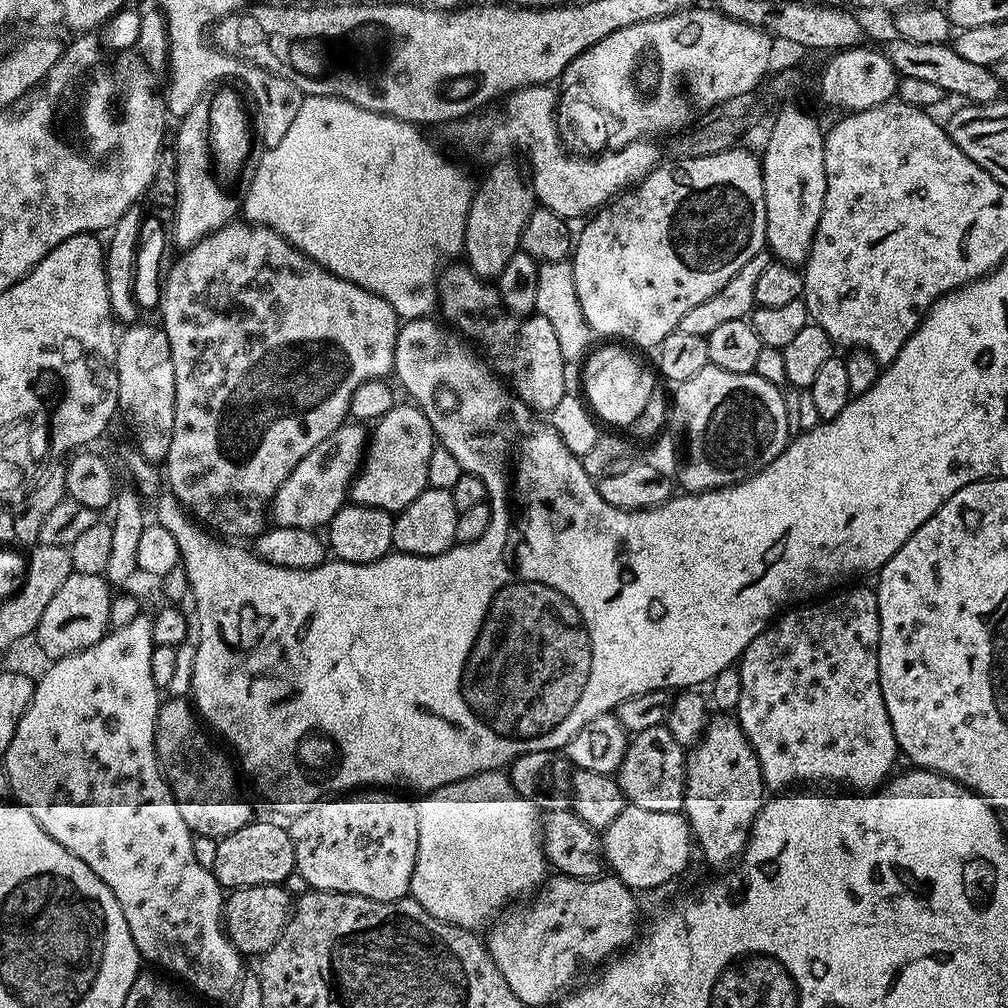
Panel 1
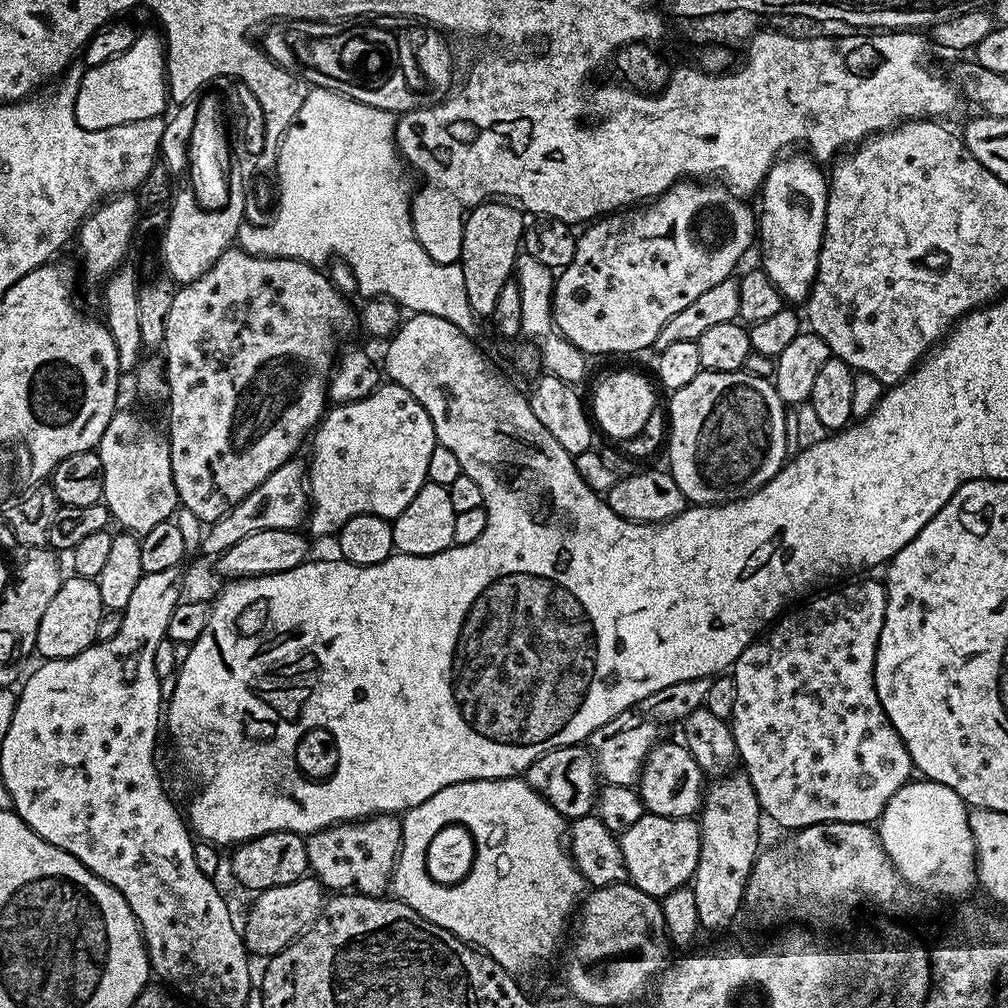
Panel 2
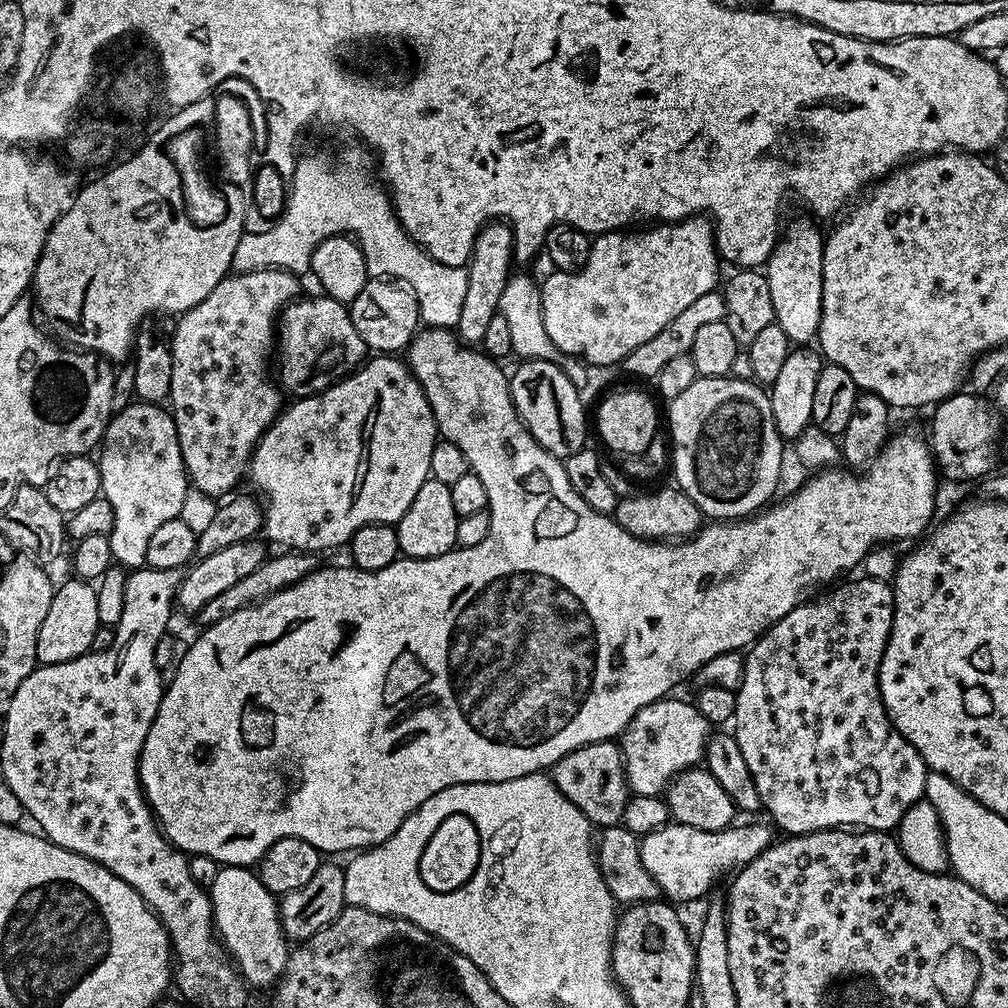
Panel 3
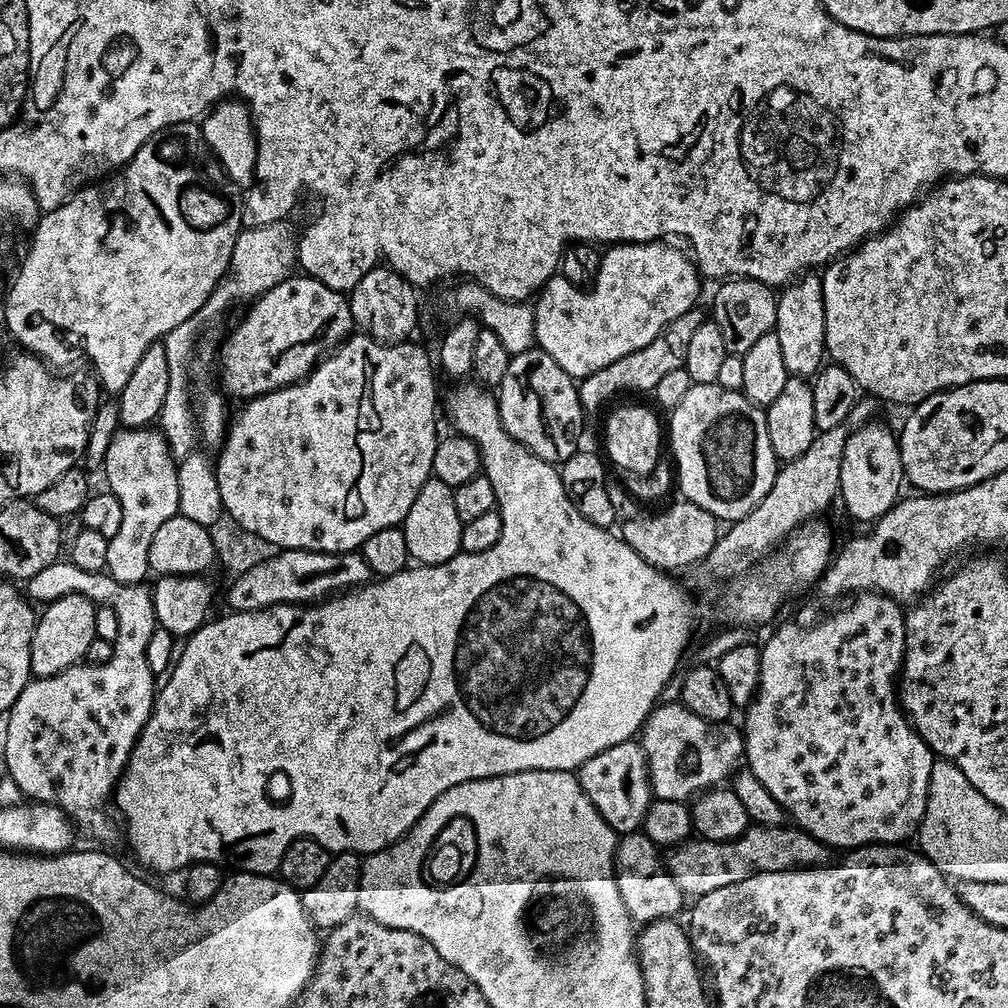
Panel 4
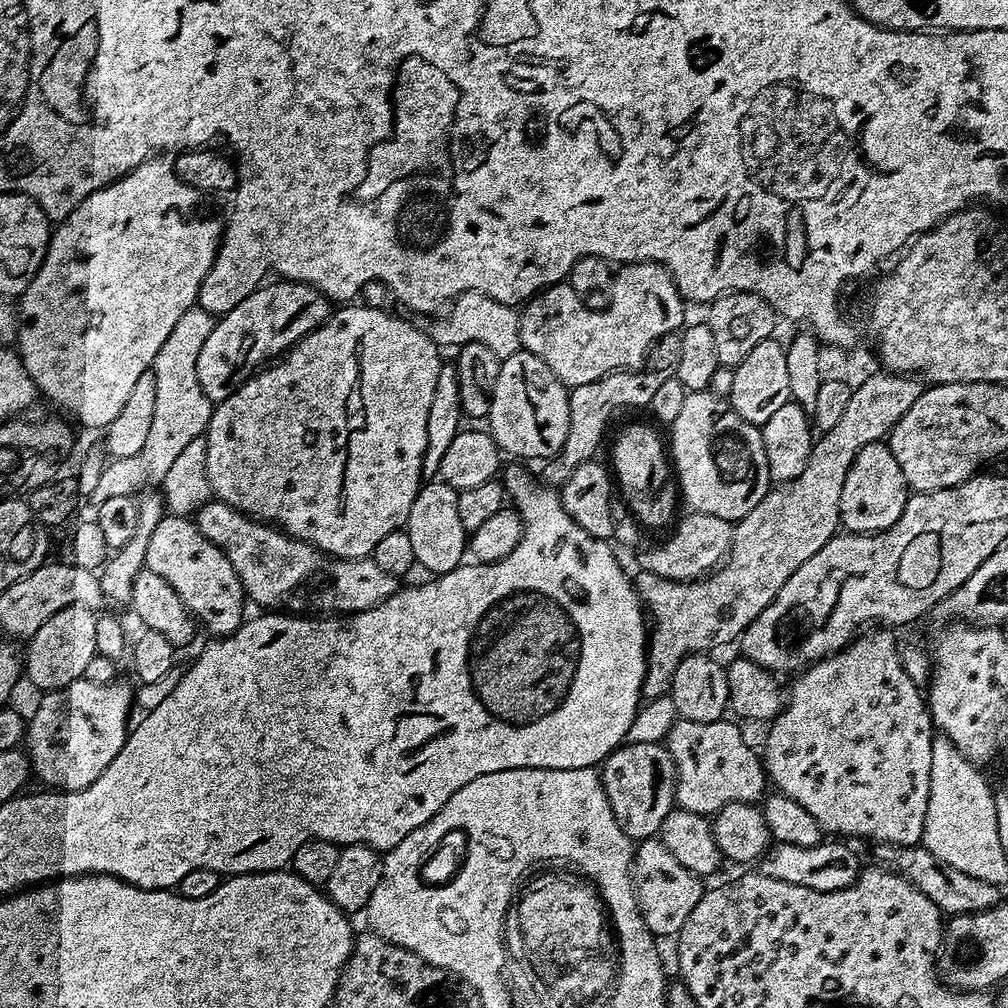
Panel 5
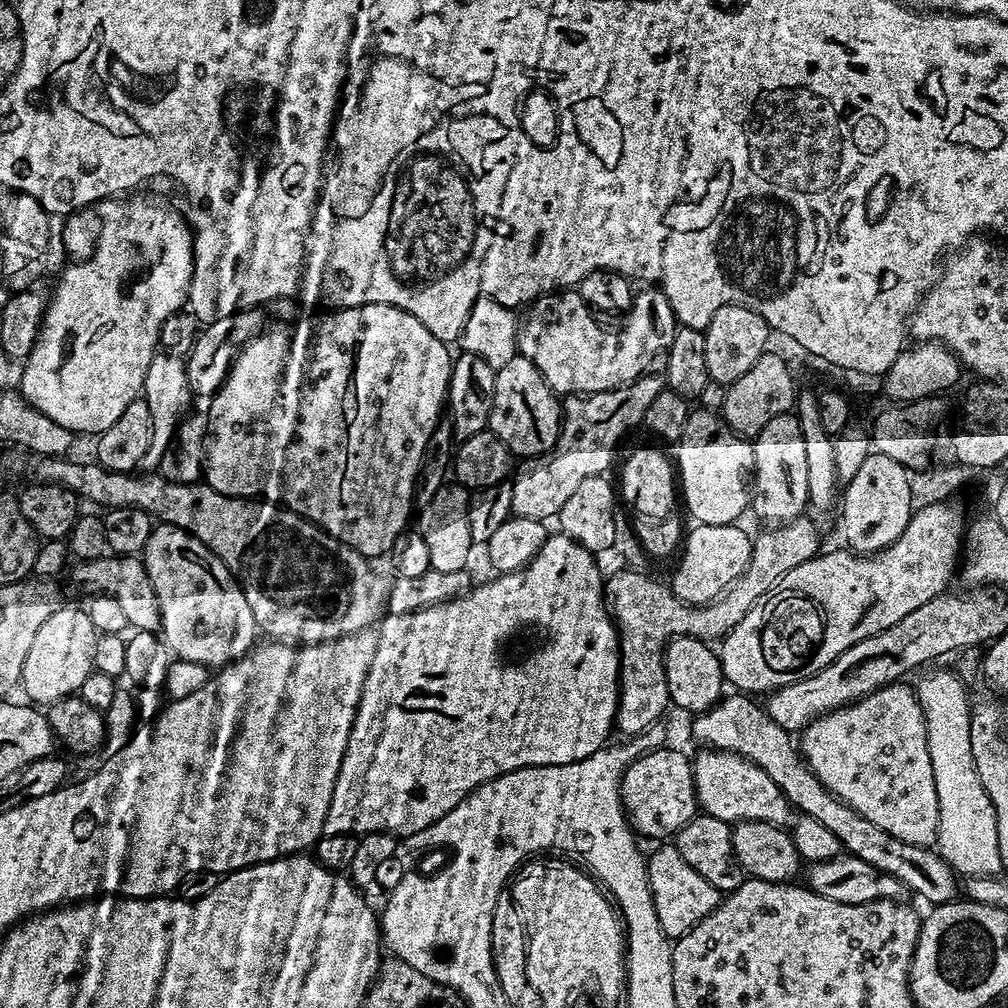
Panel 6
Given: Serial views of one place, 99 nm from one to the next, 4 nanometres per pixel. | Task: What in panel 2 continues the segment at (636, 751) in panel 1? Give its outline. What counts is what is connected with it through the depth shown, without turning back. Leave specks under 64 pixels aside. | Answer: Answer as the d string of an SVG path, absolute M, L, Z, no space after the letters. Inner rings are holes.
M660 742L646 758L640 772L638 791L645 809L651 815L686 820L695 817L703 805L706 777L698 762L694 762L694 754L690 754L690 750L683 743Z

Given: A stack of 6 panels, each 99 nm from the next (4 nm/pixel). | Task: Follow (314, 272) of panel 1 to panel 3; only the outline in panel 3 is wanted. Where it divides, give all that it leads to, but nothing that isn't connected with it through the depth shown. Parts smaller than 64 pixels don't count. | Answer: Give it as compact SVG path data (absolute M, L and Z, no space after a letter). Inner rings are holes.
M280 268L236 272L218 282L198 306L179 313L177 320L180 321L170 335L173 370L167 399L172 402L171 414L191 487L210 497L227 497L233 491L231 488L240 479L245 479L256 443L282 411L281 389L271 375L264 375L270 372L270 361L274 356L278 317L287 304L301 295L300 280L297 273L284 272Z

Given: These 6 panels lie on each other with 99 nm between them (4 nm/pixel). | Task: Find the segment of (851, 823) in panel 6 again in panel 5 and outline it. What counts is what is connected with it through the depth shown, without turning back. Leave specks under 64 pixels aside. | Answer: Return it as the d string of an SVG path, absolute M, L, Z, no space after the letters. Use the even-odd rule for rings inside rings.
M896 844L875 845L876 856L881 865L887 866L907 878L934 906L940 908L941 913L949 917L970 914L971 912L981 912L990 910L994 905L999 904L1002 899L1001 889L990 882L982 882L982 878L974 878L971 874L962 874L962 870L954 870L954 866L946 866L930 850L923 846L913 846L911 848L899 848Z

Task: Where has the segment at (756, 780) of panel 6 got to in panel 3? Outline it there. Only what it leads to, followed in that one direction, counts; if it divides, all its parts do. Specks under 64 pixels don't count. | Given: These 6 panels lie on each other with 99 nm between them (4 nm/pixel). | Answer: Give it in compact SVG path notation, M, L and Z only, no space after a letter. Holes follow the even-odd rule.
M665 698L655 700L653 704L642 706L638 714L624 728L618 737L618 745L624 759L624 770L628 779L628 787L637 796L661 795L671 784L674 777L687 768L697 767L703 761L704 747L708 744L710 725L706 718L700 716L695 703L684 700L672 700Z

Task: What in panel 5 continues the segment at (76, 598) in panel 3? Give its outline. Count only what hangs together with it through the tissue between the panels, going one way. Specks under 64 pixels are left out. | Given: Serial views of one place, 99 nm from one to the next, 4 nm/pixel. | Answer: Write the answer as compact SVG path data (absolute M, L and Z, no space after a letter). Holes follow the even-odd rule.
M71 604L58 610L27 641L26 680L42 690L61 689L83 677L90 658L98 653L94 642L97 613L85 604Z

